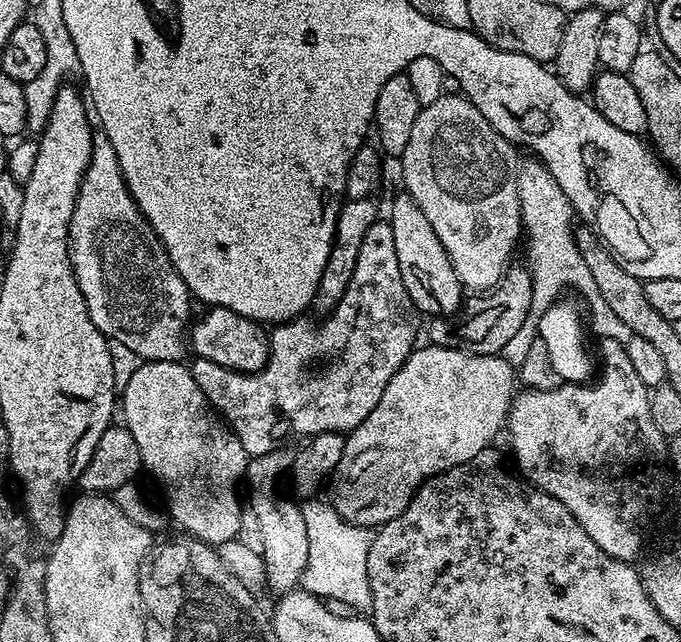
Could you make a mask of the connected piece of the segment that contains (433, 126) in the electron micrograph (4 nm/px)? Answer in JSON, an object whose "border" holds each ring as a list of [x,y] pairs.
{"border":[[[440,94],[437,100],[432,100],[429,104],[427,101],[421,107],[418,118],[414,118],[414,127],[410,130],[410,142],[406,142],[404,155],[398,160],[400,172],[404,175],[403,191],[410,198],[414,198],[418,210],[422,210],[422,214],[426,214],[426,219],[430,221],[430,226],[434,226],[434,234],[438,234],[438,242],[442,242],[442,246],[446,246],[446,254],[454,266],[454,274],[458,274],[460,283],[464,285],[465,289],[476,294],[488,291],[503,278],[513,263],[512,255],[516,252],[516,243],[519,240],[521,243],[522,240],[520,199],[518,198],[518,170],[521,157],[516,156],[516,152],[518,153],[517,145],[502,138],[502,134],[498,134],[498,130],[494,130],[494,126],[490,126],[490,122],[486,122],[486,118],[482,118],[480,111],[463,94]]]}

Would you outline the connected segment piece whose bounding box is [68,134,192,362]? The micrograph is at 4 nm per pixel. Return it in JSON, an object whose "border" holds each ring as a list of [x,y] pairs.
{"border":[[[103,134],[92,137],[92,157],[74,202],[74,214],[70,214],[68,253],[87,313],[100,332],[114,334],[114,339],[144,362],[185,359],[192,295],[134,202],[118,166],[118,154]]]}

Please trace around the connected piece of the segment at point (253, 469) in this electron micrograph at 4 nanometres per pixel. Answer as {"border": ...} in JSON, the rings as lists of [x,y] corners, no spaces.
{"border":[[[277,450],[267,452],[261,456],[249,459],[244,479],[242,481],[242,492],[246,497],[246,504],[255,511],[259,519],[260,532],[263,532],[263,543],[261,556],[266,562],[266,578],[268,588],[283,594],[293,591],[301,583],[301,577],[308,565],[308,551],[310,550],[310,538],[306,532],[305,509],[295,504],[295,499],[287,500],[280,496],[276,487],[280,479],[285,479],[286,473],[292,467],[293,453]]]}

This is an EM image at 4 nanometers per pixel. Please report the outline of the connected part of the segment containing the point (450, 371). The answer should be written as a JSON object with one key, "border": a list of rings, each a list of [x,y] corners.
{"border":[[[417,347],[394,378],[390,378],[386,390],[382,390],[378,406],[366,414],[355,430],[344,436],[342,458],[330,477],[333,510],[346,523],[371,530],[398,518],[426,480],[462,462],[470,462],[474,454],[482,454],[482,450],[493,443],[492,439],[499,432],[501,435],[514,395],[512,380],[514,384],[513,365],[503,355],[479,356],[457,348]]]}

